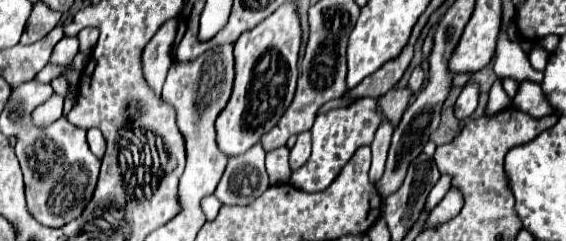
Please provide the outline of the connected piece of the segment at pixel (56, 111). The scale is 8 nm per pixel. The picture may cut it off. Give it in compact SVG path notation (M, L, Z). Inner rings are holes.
M53 94L45 104L41 104L33 112L33 122L37 126L49 126L51 122L55 122L61 116L63 116L63 96Z

